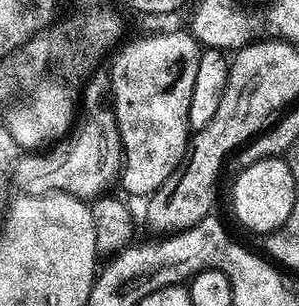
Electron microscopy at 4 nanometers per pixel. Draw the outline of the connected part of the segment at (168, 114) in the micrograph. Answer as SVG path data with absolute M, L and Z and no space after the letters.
M188 31L181 32L157 32L154 36L141 36L138 40L133 40L130 44L122 43L116 49L113 64L111 63L111 109L113 115L117 118L119 134L121 135L121 146L124 152L123 167L120 170L119 184L122 184L133 196L142 196L148 198L153 193L160 190L165 184L170 183L176 177L179 169L184 165L187 159L187 153L191 147L191 129L189 126L189 111L191 110L191 89L195 86L195 74L199 71L199 58L203 51L202 45L198 44L196 38L189 35Z

